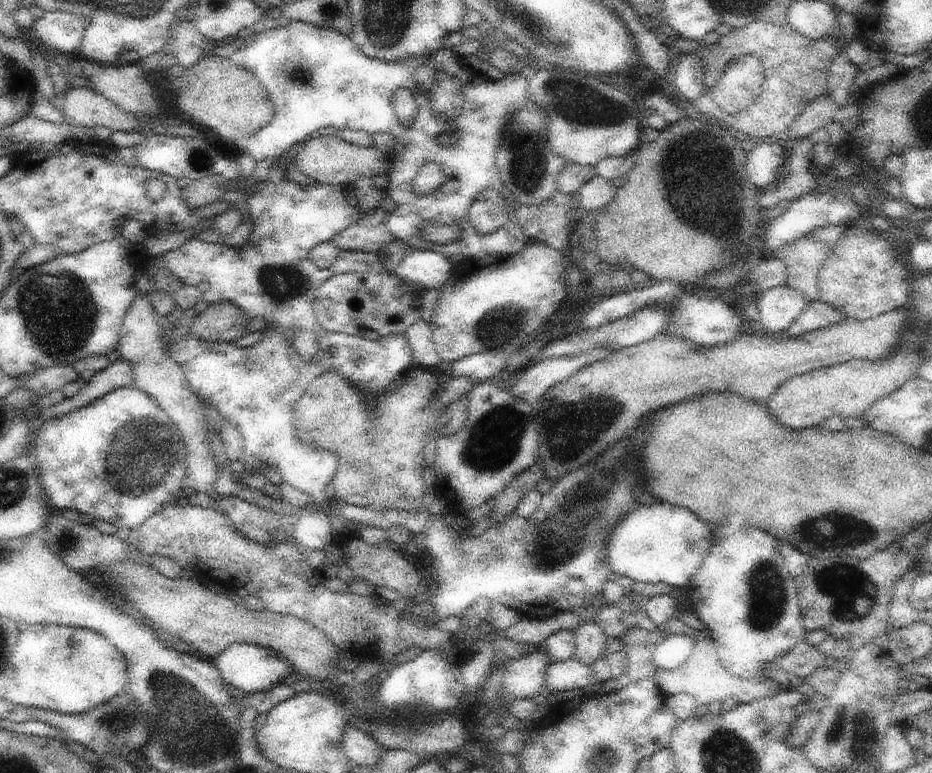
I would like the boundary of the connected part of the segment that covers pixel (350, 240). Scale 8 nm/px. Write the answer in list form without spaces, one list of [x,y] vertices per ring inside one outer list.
[[[383,208],[361,215],[353,225],[345,228],[333,242],[340,250],[354,250],[377,253],[390,242],[398,242],[390,228],[386,226],[388,214]]]

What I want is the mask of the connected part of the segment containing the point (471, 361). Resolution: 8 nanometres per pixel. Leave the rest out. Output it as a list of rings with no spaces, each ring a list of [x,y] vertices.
[[[502,352],[474,353],[451,364],[452,368],[447,373],[451,378],[464,376],[478,382],[495,380],[498,374],[506,368],[508,357]]]

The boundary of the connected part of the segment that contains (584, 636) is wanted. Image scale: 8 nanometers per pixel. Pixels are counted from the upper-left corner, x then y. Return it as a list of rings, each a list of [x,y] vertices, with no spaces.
[[[581,622],[575,628],[576,657],[582,664],[593,666],[607,651],[608,635],[596,622]]]

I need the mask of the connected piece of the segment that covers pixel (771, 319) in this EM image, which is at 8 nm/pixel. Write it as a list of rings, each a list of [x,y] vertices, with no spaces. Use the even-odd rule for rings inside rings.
[[[782,285],[768,289],[763,295],[756,300],[758,314],[760,314],[759,322],[764,326],[764,330],[769,334],[776,334],[777,332],[785,332],[796,322],[797,318],[802,316],[802,312],[810,306],[810,302],[804,298],[801,290],[793,288],[788,285]]]

